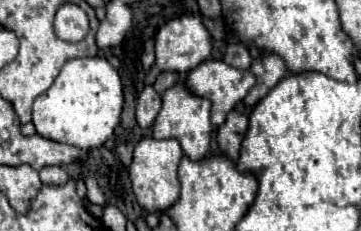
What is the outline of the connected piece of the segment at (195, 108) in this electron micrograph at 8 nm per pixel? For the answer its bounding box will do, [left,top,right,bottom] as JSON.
[153,83,213,161]

